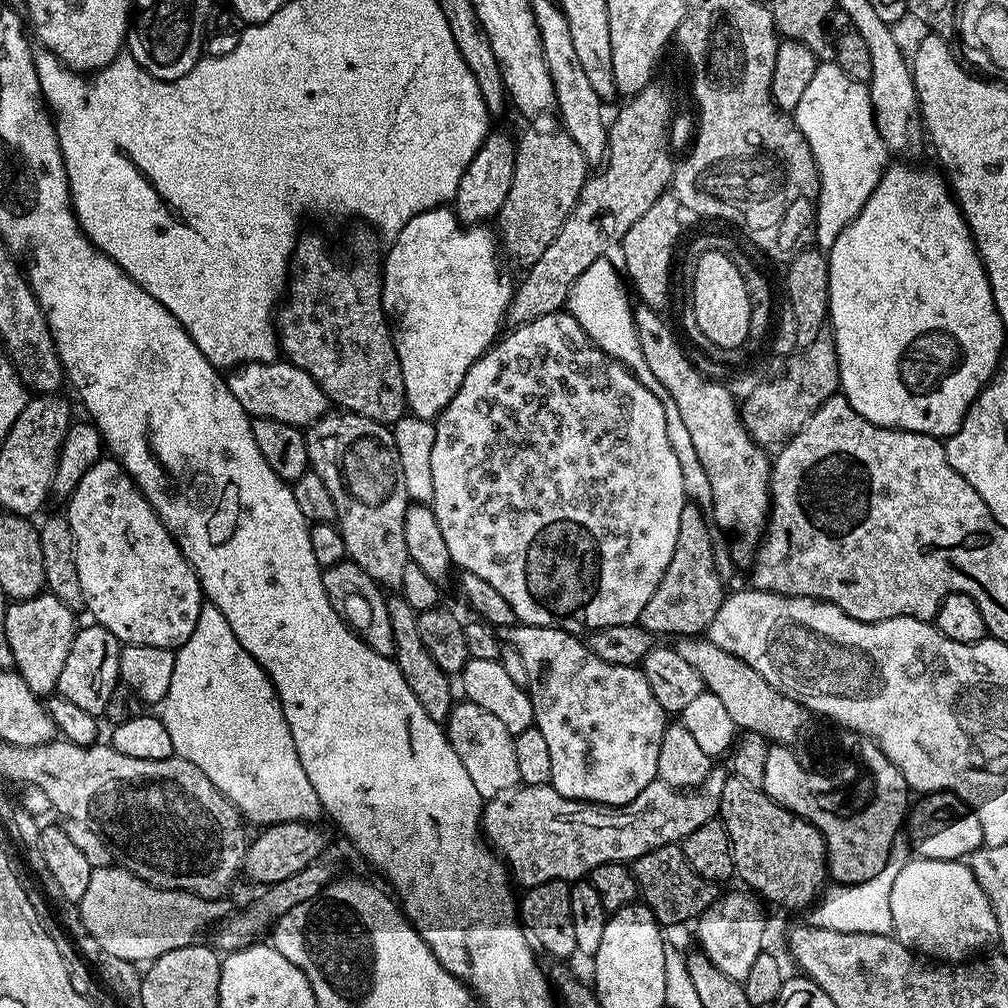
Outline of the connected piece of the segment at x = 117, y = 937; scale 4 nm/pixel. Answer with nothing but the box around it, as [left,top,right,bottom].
[79,866,230,962]

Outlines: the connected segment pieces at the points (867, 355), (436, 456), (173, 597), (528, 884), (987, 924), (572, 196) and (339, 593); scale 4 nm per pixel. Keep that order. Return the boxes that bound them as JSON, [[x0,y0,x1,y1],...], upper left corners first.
[[827,162,1006,438],[430,310,686,634],[66,458,206,650],[482,778,718,889],[890,859,1000,962],[498,131,590,266],[320,558,395,657]]

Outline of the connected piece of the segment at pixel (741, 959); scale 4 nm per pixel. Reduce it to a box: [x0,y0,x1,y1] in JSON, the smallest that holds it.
[695,892,765,982]

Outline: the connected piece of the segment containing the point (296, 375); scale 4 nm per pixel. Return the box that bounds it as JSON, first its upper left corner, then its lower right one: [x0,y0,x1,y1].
[227,362,329,426]

